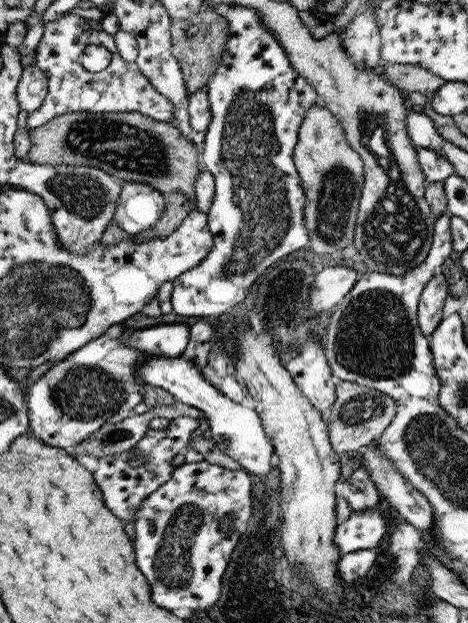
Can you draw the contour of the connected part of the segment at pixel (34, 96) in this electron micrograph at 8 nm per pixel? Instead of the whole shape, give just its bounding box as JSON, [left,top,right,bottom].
[16,63,48,114]

